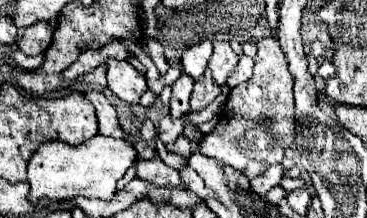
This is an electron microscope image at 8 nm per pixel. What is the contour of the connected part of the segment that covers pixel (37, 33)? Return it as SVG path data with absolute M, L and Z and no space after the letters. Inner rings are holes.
M36 22L26 28L22 38L18 40L18 48L24 54L34 56L34 54L42 54L44 50L48 50L50 42L52 42L52 32L50 32L48 22Z

